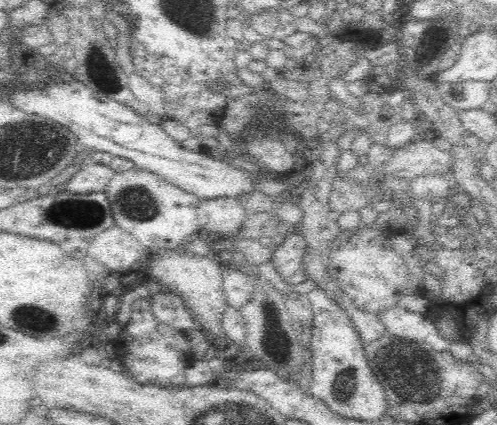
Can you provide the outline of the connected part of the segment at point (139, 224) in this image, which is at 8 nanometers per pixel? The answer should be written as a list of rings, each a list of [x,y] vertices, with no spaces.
[[[138,167],[116,173],[104,191],[112,205],[115,226],[132,234],[144,248],[165,251],[195,243],[194,232],[201,230],[197,216],[201,199],[194,194]]]

